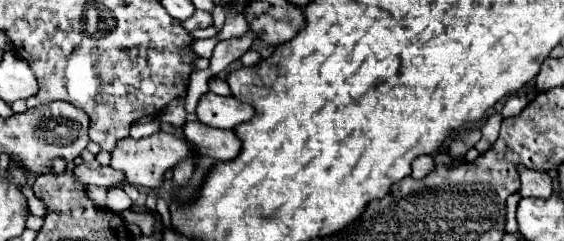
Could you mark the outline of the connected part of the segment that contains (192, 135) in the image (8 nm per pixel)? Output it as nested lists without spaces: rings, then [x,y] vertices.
[[[186,122],[184,136],[198,148],[198,152],[214,160],[232,160],[242,150],[242,144],[238,136],[234,136],[234,130],[212,128],[202,122]]]

